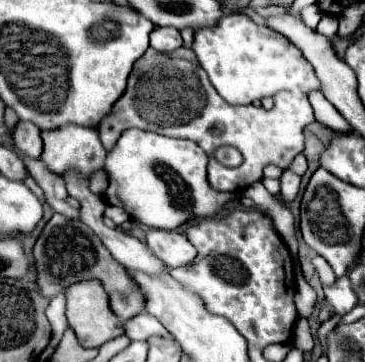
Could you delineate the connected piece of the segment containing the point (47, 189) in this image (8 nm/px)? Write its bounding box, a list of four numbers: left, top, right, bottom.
[24,159,80,219]

